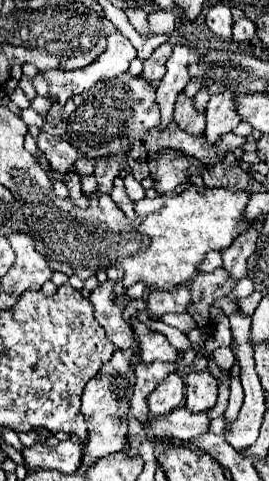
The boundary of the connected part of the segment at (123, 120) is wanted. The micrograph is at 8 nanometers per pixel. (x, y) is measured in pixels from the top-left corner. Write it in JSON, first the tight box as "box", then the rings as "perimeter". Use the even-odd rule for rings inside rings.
{"box":[36,73,246,181],"perimeter":[[[128,73],[100,81],[90,91],[84,91],[82,95],[70,99],[64,105],[64,111],[58,105],[52,105],[50,113],[44,119],[44,127],[36,137],[36,145],[56,173],[74,171],[72,165],[84,155],[80,149],[92,149],[92,155],[110,155],[132,145],[128,165],[134,171],[136,181],[142,181],[150,175],[150,161],[164,147],[182,149],[184,153],[200,159],[204,165],[214,165],[220,163],[226,153],[232,153],[236,147],[242,147],[246,143],[244,137],[230,133],[218,143],[218,149],[214,149],[208,147],[204,137],[188,135],[174,123],[170,123],[170,127],[166,127],[164,131],[158,131],[160,111],[154,103],[154,93],[156,89],[150,83],[146,83],[142,77],[130,77]]]}

